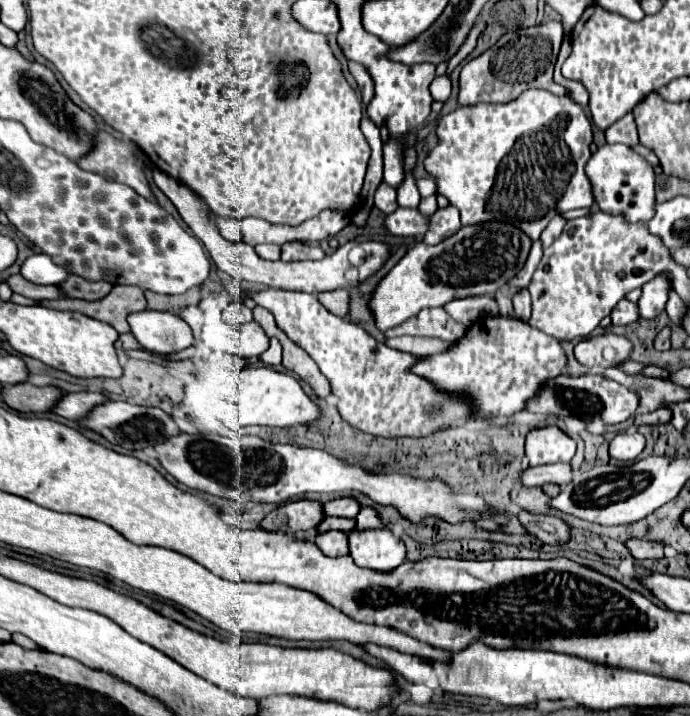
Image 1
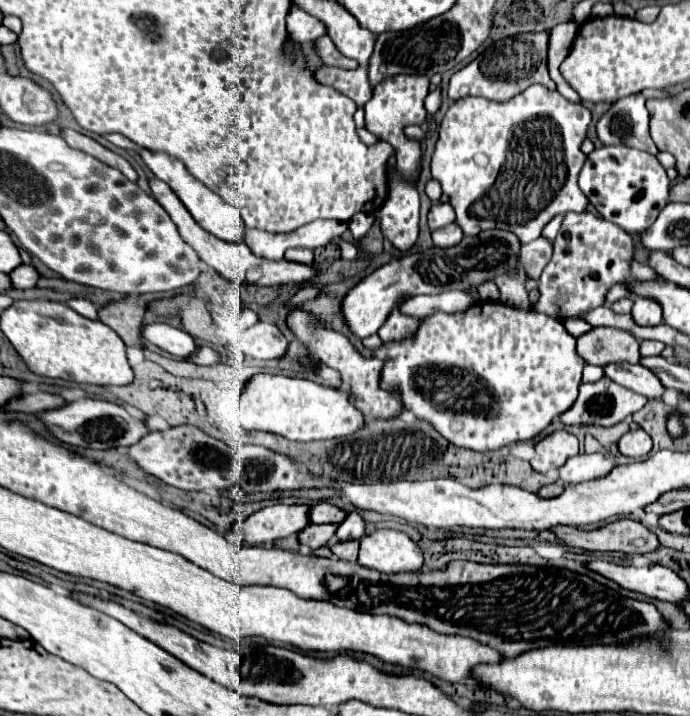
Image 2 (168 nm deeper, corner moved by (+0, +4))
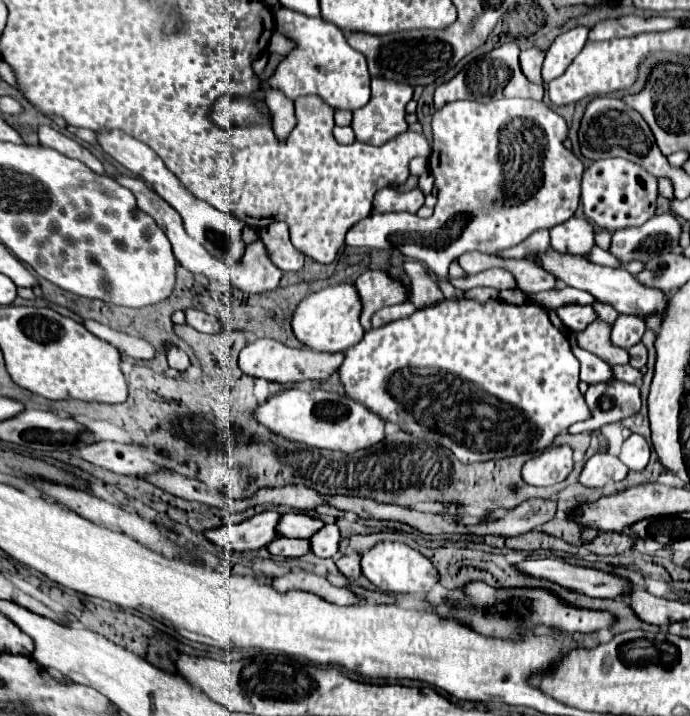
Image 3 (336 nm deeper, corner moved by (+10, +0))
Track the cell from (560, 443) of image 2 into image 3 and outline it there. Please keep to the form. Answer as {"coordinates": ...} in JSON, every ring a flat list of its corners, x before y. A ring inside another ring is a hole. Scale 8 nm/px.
{"coordinates":[[551,446,523,466,523,480,531,486,553,486,563,482,573,470,573,450,569,446]]}

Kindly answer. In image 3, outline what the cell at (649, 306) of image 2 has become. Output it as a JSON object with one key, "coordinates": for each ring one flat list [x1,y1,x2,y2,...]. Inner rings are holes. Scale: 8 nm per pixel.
{"coordinates":[[619,316,613,324,613,332,611,332,611,342,619,348,629,350,631,346,635,346,637,342,641,342,641,336,645,332,645,322,637,316]]}

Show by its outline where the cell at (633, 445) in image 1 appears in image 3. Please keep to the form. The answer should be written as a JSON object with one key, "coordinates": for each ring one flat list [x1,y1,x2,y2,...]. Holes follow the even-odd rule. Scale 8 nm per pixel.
{"coordinates":[[631,434,621,446,619,460,629,470,643,470,649,462,649,444,645,442,645,438,639,434]]}

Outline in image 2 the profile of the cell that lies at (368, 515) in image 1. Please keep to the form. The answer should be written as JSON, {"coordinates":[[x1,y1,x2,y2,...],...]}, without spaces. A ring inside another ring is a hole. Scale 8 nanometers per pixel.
{"coordinates":[[357,510,347,514,347,518,339,524,335,532,337,540,359,540,363,534,365,534,365,520]]}

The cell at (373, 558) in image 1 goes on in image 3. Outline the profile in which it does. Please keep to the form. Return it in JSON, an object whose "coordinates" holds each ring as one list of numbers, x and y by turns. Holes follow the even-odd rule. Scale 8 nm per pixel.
{"coordinates":[[379,542,375,548,363,554,361,568,363,576,371,584,387,592,429,592,439,582,437,568,433,568,433,562,429,562,421,552,401,542]]}

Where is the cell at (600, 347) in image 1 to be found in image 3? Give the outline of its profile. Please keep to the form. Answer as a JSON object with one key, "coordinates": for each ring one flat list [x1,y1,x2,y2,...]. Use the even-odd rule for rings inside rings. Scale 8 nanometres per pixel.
{"coordinates":[[597,318,593,324,589,324,583,332,577,334,577,342,583,350,597,354,607,364,629,363,629,354,623,348,613,346,609,334,611,334,611,326]]}

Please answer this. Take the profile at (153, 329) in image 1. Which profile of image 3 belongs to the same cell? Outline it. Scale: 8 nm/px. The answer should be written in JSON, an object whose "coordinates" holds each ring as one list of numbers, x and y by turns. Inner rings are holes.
{"coordinates":[[173,346,167,348,167,360,169,360,169,366,179,370,179,372,185,372,191,366,187,354,183,350,179,350,179,348,173,348]]}

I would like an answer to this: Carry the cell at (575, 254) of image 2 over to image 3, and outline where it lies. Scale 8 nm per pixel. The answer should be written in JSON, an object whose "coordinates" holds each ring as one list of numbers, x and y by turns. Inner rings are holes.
{"coordinates":[[569,218,563,224,553,226,551,248,563,254,579,254,585,256,595,246,595,230,585,218]]}

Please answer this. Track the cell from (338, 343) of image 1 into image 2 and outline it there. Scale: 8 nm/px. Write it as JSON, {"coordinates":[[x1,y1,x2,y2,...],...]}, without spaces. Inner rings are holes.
{"coordinates":[[293,308,287,318,285,318,289,330,293,336,307,348,309,354,319,358,321,364,335,368,341,376,341,382,347,384,347,392,351,396,351,402,355,402,355,408,363,412,365,418,375,418,375,420,393,420,403,412,403,400,399,400,399,392,387,392,385,388,379,388,379,372,383,370,383,360,375,356,363,356,345,334,335,332,333,328,327,328,315,314,303,310,303,308]]}

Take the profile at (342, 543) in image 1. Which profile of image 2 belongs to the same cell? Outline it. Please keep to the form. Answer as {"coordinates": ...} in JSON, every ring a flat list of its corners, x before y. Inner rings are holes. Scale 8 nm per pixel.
{"coordinates":[[345,540,345,542,333,542,331,544,331,552,341,558,341,560,357,560,357,552,359,552,359,542,357,540]]}

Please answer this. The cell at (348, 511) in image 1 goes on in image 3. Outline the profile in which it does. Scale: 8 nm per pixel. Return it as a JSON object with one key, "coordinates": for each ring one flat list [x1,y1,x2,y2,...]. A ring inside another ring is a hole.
{"coordinates":[[289,512,289,514,281,516,281,520,277,524,277,534,285,536,285,538,309,540,321,526,323,526,323,522,315,516,309,516,303,512]]}

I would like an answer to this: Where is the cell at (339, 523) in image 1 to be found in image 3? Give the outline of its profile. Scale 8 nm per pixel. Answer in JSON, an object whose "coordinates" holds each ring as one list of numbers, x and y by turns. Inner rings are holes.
{"coordinates":[[275,538,267,550,273,556,283,556,283,558,299,558,303,554,307,554,309,548,309,540,293,540,293,538]]}

